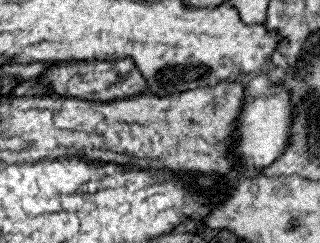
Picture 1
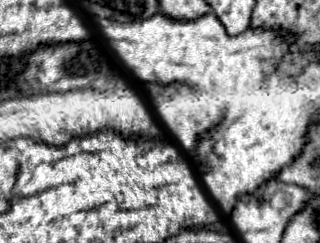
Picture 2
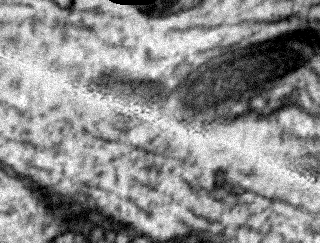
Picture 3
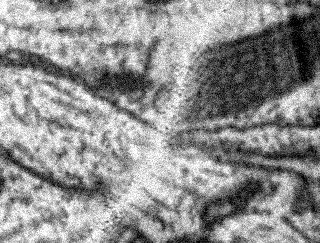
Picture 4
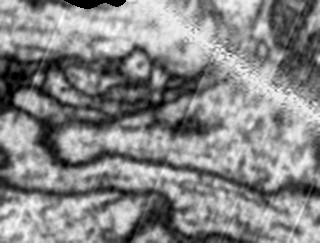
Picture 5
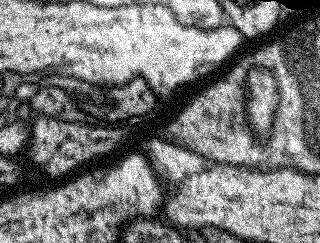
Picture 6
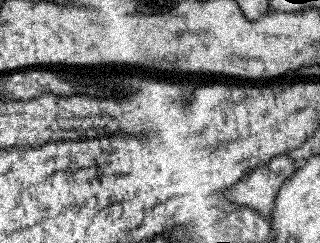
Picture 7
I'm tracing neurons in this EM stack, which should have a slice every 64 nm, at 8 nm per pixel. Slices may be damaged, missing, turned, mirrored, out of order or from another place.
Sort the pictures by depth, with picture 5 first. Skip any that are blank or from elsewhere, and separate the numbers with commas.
5, 6, 1, 2, 7, 3, 4

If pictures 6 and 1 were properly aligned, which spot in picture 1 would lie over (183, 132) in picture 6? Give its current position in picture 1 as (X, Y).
(196, 159)

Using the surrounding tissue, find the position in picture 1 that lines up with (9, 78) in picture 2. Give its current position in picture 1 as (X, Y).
(15, 80)

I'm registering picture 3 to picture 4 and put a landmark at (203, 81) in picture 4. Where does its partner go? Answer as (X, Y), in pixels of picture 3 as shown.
(218, 75)

